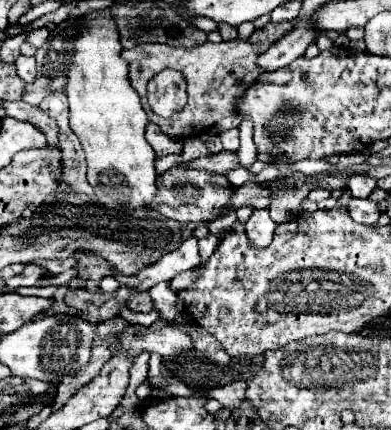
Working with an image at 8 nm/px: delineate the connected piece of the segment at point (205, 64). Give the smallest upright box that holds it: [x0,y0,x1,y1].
[121,19,299,139]

